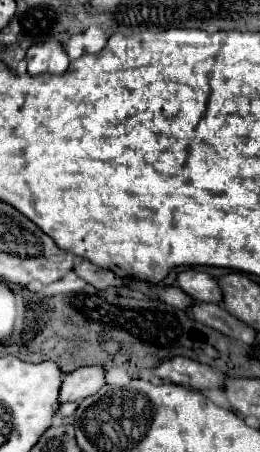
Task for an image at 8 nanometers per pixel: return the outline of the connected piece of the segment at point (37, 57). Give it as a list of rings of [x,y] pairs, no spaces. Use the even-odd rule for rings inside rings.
[[[55,39],[35,43],[27,49],[27,73],[29,75],[41,75],[41,73],[51,73],[51,75],[61,75],[69,67],[69,57],[63,49],[63,45]]]

